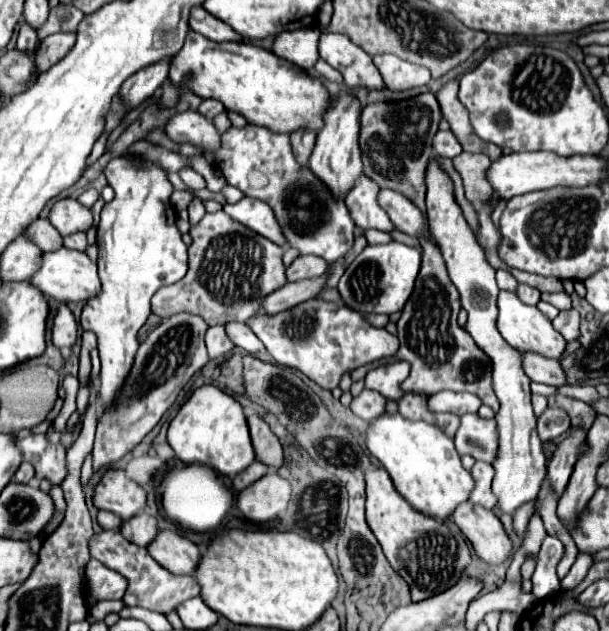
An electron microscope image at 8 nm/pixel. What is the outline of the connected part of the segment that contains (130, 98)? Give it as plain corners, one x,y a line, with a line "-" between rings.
167,56
167,60
159,60
159,64
151,64
151,68
143,68
143,72
135,72
135,76
125,80
119,90
119,98
127,104
127,108
135,108
149,98
165,82
169,66
171,56

